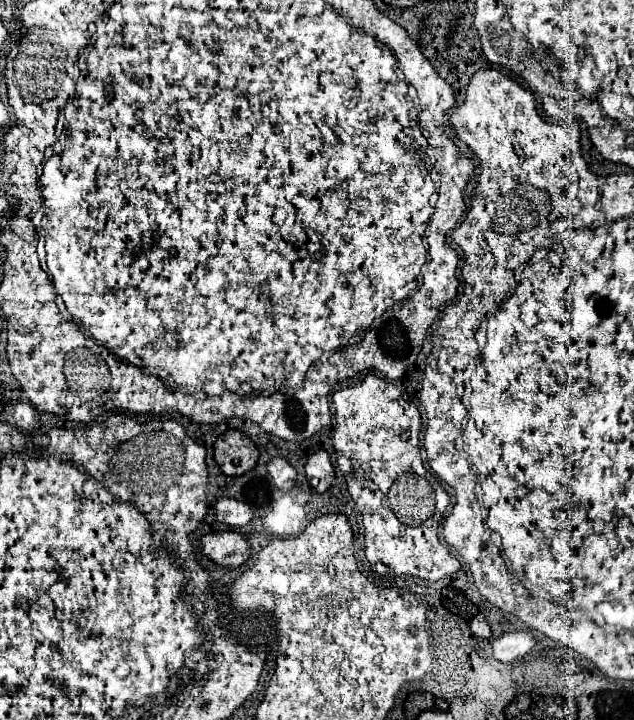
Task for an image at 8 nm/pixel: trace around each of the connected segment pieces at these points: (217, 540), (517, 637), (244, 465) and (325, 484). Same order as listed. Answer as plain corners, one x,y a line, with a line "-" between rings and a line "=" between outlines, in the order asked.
238,530
202,536
202,552
220,566
240,566
250,558
250,544
=
508,632
492,642
494,658
500,662
514,662
524,658
536,646
536,638
530,632
=
228,430
218,436
214,446
214,458
224,474
242,476
252,470
258,462
258,448
254,442
240,430
=
318,450
306,464
306,476
316,492
326,492
334,480
334,466
324,450

